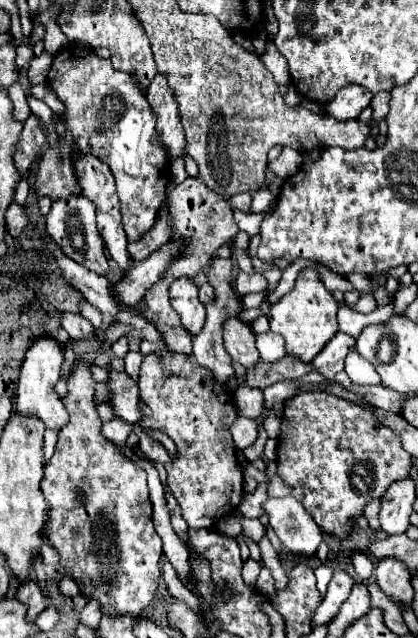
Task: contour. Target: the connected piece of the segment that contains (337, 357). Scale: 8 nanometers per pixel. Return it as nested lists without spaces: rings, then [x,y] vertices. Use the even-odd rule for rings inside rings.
[[[338,331],[334,335],[334,341],[328,341],[326,349],[322,349],[322,353],[318,353],[318,357],[314,357],[314,361],[312,361],[314,371],[332,381],[334,375],[344,369],[344,359],[352,347],[354,347],[354,337]]]

